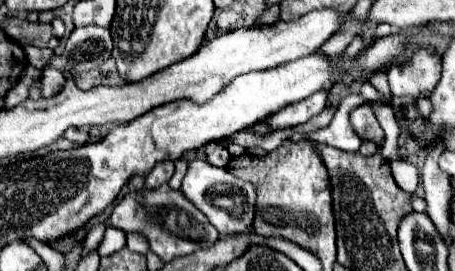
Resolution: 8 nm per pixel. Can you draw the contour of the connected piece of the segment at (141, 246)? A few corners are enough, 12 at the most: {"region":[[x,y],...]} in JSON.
{"region":[[127,235],[127,249],[142,253],[149,250],[143,235]]}

